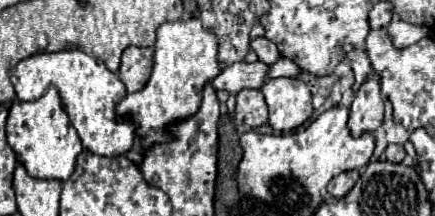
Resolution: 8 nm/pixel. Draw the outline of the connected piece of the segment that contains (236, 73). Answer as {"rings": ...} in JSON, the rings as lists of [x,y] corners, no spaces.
{"rings":[[[239,61],[233,63],[229,67],[225,67],[213,81],[211,85],[215,89],[225,89],[229,93],[239,93],[241,89],[261,89],[263,83],[267,81],[267,73],[269,73],[269,65],[265,65],[263,61],[255,61],[255,63],[247,63],[247,61]]]}

